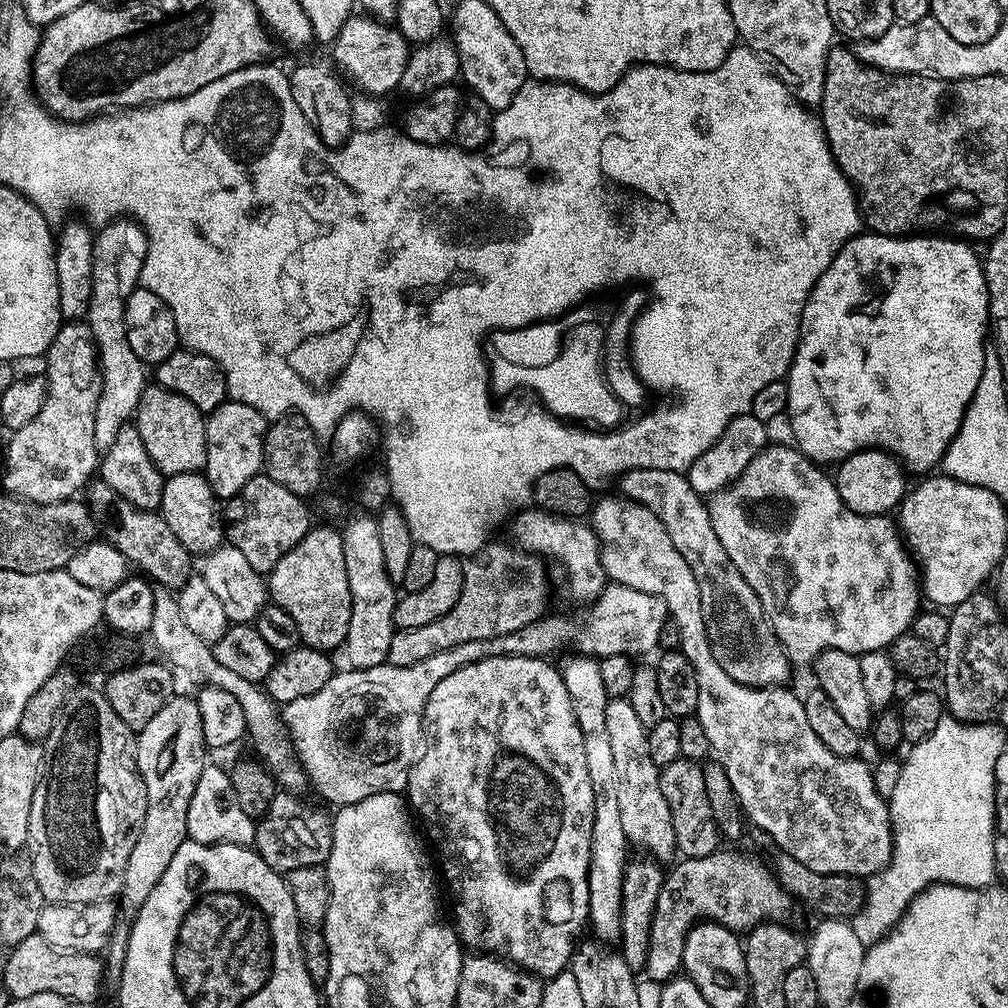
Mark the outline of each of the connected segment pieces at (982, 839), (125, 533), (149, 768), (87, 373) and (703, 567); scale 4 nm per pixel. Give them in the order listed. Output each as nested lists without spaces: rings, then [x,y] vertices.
[[[992,726],[984,736],[980,729],[983,727],[969,728],[972,729],[964,736],[968,744],[952,740],[944,730],[921,744],[911,745],[912,753],[902,760],[900,777],[890,799],[892,857],[885,868],[867,881],[864,905],[850,918],[856,937],[865,945],[879,942],[900,921],[913,898],[937,882],[957,884],[959,888],[987,888],[997,879],[996,763],[1006,746],[1005,733]]]
[[[115,499],[112,508],[112,532],[108,542],[129,560],[131,565],[139,566],[149,579],[161,587],[179,590],[192,575],[190,569],[191,553],[187,551],[168,526],[164,516],[159,511],[142,510],[130,501]]]
[[[174,695],[169,702],[146,722],[137,735],[136,765],[146,782],[147,814],[138,842],[130,854],[123,880],[120,902],[123,909],[139,911],[154,886],[166,872],[166,866],[187,839],[187,812],[194,786],[207,763],[208,747],[200,717],[200,703],[195,697]]]
[[[83,321],[61,325],[44,361],[47,394],[33,421],[11,435],[4,460],[3,489],[31,503],[54,504],[71,499],[99,467],[95,420],[103,380],[93,334]]]
[[[677,472],[675,476],[648,476],[648,503],[660,504],[660,513],[664,516],[660,519],[663,523],[668,520],[666,530],[672,528],[670,538],[674,538],[674,546],[680,544],[678,554],[690,562],[690,570],[698,582],[698,591],[701,594],[702,614],[705,616],[705,628],[708,631],[709,646],[713,656],[717,659],[722,670],[737,680],[739,683],[751,686],[776,686],[789,679],[789,674],[784,671],[784,657],[781,656],[780,648],[776,647],[779,638],[767,621],[763,610],[764,602],[760,601],[758,594],[750,586],[750,583],[738,572],[737,566],[730,560],[726,546],[721,540],[721,533],[716,533],[712,525],[712,516],[704,505],[705,497],[695,492],[690,486],[687,475]]]

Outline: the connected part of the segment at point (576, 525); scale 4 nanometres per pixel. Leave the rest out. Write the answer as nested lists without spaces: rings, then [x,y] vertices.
[[[530,508],[519,513],[515,520],[514,532],[497,530],[481,540],[481,547],[476,552],[469,553],[462,562],[463,588],[462,592],[468,592],[468,566],[476,564],[476,555],[484,556],[492,548],[508,548],[508,552],[516,552],[516,556],[528,556],[528,560],[536,560],[536,564],[549,565],[550,555],[562,560],[562,564],[568,574],[568,582],[571,592],[580,600],[588,602],[596,599],[601,590],[606,586],[604,567],[601,564],[600,543],[595,529],[591,525],[577,519],[549,514],[539,508]]]

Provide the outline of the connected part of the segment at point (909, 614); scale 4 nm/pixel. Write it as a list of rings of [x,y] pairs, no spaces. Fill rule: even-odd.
[[[772,442],[761,449],[757,456],[749,462],[748,468],[731,485],[730,491],[732,490],[733,501],[748,500],[748,508],[760,508],[760,512],[772,512],[772,516],[776,516],[776,520],[784,520],[784,540],[780,540],[780,560],[776,560],[776,564],[784,564],[784,568],[792,568],[796,578],[796,588],[788,588],[788,592],[784,592],[784,600],[788,599],[788,602],[792,604],[792,608],[796,608],[796,656],[810,656],[815,660],[826,648],[853,654],[878,652],[887,649],[899,636],[905,635],[911,629],[913,620],[918,615],[922,592],[918,587],[917,573],[916,576],[912,573],[911,562],[903,560],[900,557],[899,550],[892,545],[896,540],[897,525],[895,523],[892,525],[888,518],[884,516],[860,516],[854,510],[847,508],[840,501],[840,495],[835,483],[829,477],[827,480],[819,471],[823,472],[799,448],[795,446],[787,448],[784,444]]]

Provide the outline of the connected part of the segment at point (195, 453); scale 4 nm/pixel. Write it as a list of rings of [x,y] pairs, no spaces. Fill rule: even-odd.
[[[155,382],[149,383],[141,392],[138,398],[138,404],[134,413],[134,426],[138,430],[138,434],[144,432],[142,442],[148,440],[146,446],[146,454],[152,459],[157,466],[157,470],[162,472],[165,477],[174,474],[186,474],[184,468],[189,472],[200,472],[207,469],[208,466],[208,424],[200,428],[200,421],[205,419],[205,413],[198,410],[198,406],[194,406],[194,402],[190,402],[190,398],[182,398],[182,394],[178,394],[174,390],[166,390],[162,385]]]

